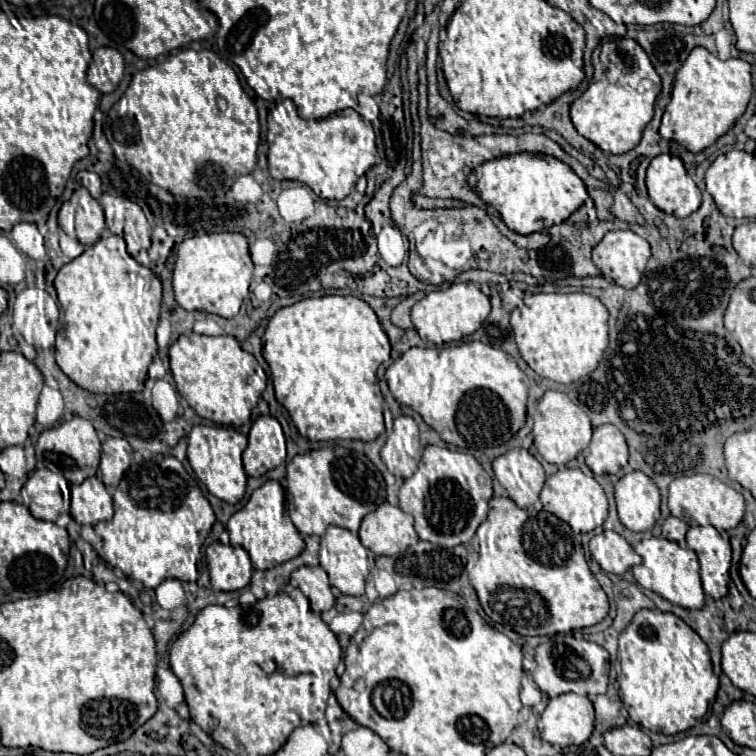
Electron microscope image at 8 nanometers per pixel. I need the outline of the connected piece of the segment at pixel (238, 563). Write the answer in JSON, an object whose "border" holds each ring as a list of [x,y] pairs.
{"border":[[[215,541],[207,547],[207,565],[211,587],[215,591],[239,591],[251,583],[253,565],[243,547],[231,547]]]}

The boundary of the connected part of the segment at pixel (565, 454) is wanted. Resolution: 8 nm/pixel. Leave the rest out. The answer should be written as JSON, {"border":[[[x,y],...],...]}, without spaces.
{"border":[[[547,391],[535,411],[535,427],[533,427],[533,437],[535,437],[535,447],[541,453],[541,457],[549,463],[555,465],[565,465],[567,461],[573,461],[591,441],[591,421],[587,413],[577,407],[565,393],[561,391]]]}

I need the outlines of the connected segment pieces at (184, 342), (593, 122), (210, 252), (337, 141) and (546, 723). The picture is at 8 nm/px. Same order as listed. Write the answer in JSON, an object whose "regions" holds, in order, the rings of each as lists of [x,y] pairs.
{"regions":[[[[185,333],[171,345],[169,359],[179,395],[197,411],[199,417],[233,427],[249,423],[251,411],[257,407],[257,401],[265,389],[267,375],[257,359],[241,349],[235,337]]],[[[613,37],[603,39],[591,55],[591,65],[593,65],[593,79],[591,79],[589,87],[583,91],[583,95],[573,101],[571,121],[577,129],[577,133],[583,135],[585,139],[593,141],[601,151],[615,153],[615,155],[627,153],[641,141],[645,125],[653,119],[653,105],[655,105],[657,95],[661,93],[661,77],[653,69],[651,61],[649,61],[647,53],[641,49],[641,45],[629,37],[617,37],[617,41]]],[[[203,233],[185,239],[177,249],[173,269],[175,301],[187,311],[205,311],[219,317],[235,317],[243,299],[249,295],[253,261],[247,237],[241,233]]],[[[285,99],[270,111],[268,118],[268,129],[266,139],[269,142],[267,154],[268,170],[273,179],[295,179],[313,189],[313,193],[321,199],[343,199],[349,195],[349,191],[355,187],[357,179],[363,177],[373,165],[377,165],[377,143],[375,133],[369,121],[365,121],[359,113],[353,109],[345,113],[335,113],[325,119],[317,121],[305,121],[297,115],[297,109],[293,101]]],[[[563,693],[553,697],[539,717],[539,733],[551,745],[581,745],[591,737],[593,723],[593,703],[585,695]]]]}

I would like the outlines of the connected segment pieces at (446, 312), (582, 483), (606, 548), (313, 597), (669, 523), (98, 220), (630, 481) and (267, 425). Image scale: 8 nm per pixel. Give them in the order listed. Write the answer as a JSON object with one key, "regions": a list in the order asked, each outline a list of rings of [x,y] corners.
{"regions":[[[[453,283],[447,289],[427,293],[421,301],[417,301],[411,309],[411,321],[421,339],[441,345],[461,341],[463,337],[475,333],[489,313],[491,313],[489,297],[475,283]]],[[[563,467],[551,477],[547,477],[545,487],[541,491],[541,503],[543,509],[557,515],[561,521],[569,523],[575,533],[589,533],[597,527],[601,527],[607,519],[607,497],[603,487],[593,479],[587,477],[581,469]]],[[[603,531],[601,535],[595,535],[589,541],[589,551],[607,573],[621,575],[629,567],[641,563],[641,557],[635,553],[635,549],[615,531]]],[[[301,567],[291,573],[289,583],[303,591],[303,595],[309,599],[311,609],[315,613],[329,611],[335,603],[335,597],[329,585],[329,577],[321,567]]],[[[667,517],[665,523],[661,525],[661,529],[663,529],[663,537],[665,539],[671,539],[671,541],[675,541],[675,543],[685,547],[685,533],[689,529],[689,525],[685,521],[681,521],[677,517]]],[[[79,187],[68,201],[75,207],[74,238],[85,247],[93,245],[105,229],[105,217],[101,205],[89,195],[85,187]]],[[[631,471],[617,481],[615,503],[621,523],[631,531],[647,531],[659,519],[659,489],[641,471]]],[[[271,415],[259,417],[249,431],[249,447],[243,451],[247,475],[261,477],[281,465],[287,457],[285,435],[279,421]]]]}

